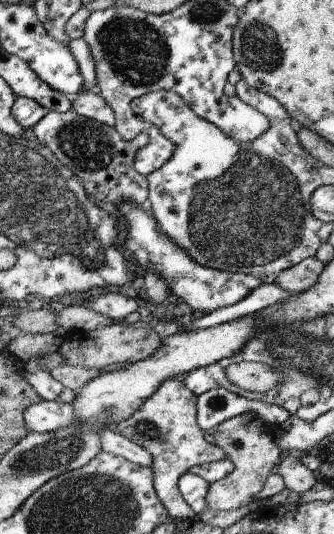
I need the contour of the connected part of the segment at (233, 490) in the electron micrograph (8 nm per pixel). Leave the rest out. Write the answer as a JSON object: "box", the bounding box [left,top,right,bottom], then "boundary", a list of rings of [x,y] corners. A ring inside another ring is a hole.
{"box":[206,411,281,512],"boundary":[[[249,411],[222,422],[215,429],[215,443],[234,463],[234,472],[223,480],[210,484],[206,494],[207,508],[227,512],[246,507],[249,501],[255,499],[255,495],[261,491],[267,475],[281,462],[281,449],[279,449],[279,445],[271,441],[268,428],[259,415]]]}

